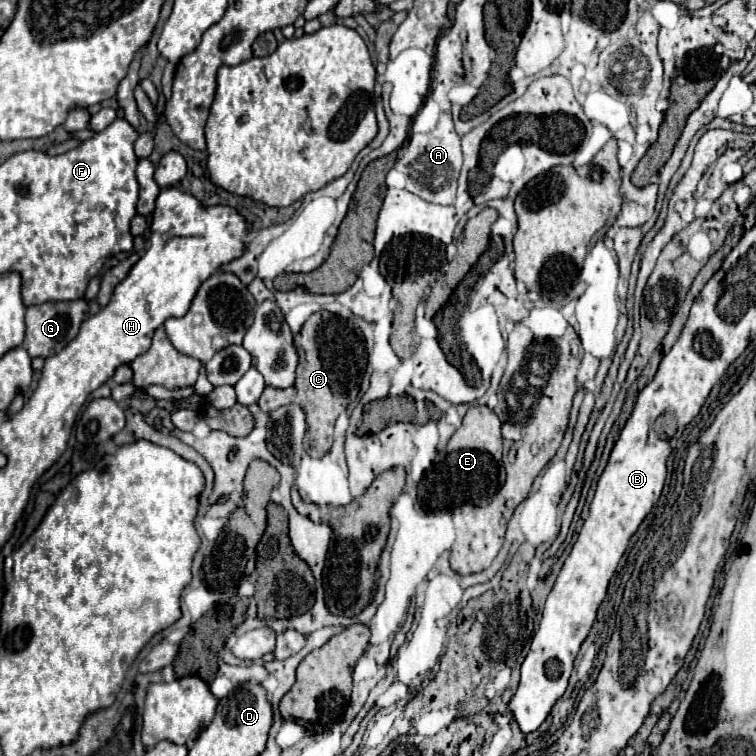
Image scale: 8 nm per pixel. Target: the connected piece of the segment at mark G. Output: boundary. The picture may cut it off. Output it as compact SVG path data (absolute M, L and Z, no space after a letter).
M83 299L75 301L45 301L39 305L27 307L25 323L27 323L27 335L23 341L23 349L31 357L49 357L59 353L71 339L75 339L81 321L87 315L87 303Z

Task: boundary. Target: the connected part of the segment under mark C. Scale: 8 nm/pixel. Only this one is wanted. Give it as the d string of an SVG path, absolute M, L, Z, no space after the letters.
M315 311L301 327L297 335L293 335L295 347L303 353L303 363L297 367L297 381L295 381L295 395L293 401L305 409L307 415L307 441L305 451L311 457L323 457L333 443L333 425L339 413L357 397L361 377L367 365L367 351L365 341L353 329L353 325L327 311Z

